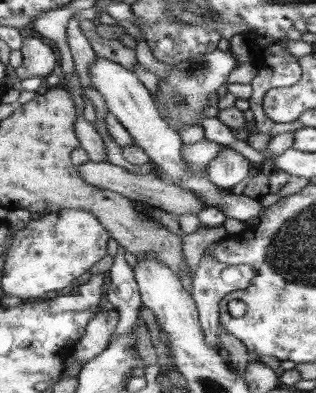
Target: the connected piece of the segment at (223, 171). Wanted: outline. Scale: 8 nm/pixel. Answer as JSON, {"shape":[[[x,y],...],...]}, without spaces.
{"shape":[[[224,147],[205,168],[208,178],[220,188],[232,189],[248,176],[252,163],[240,152]]]}

